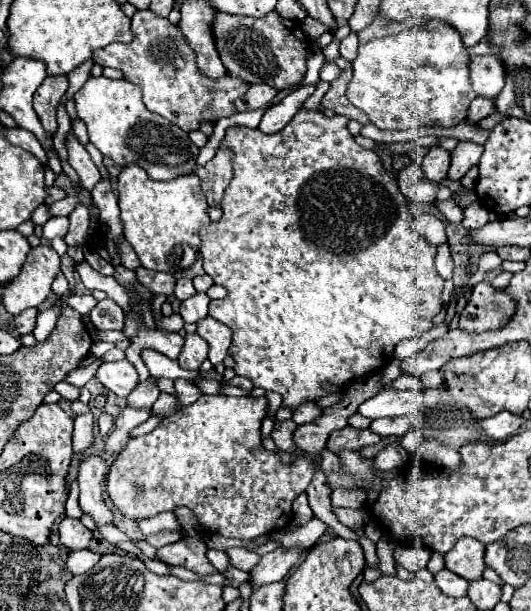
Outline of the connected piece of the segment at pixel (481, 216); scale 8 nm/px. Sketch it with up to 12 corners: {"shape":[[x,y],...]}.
{"shape":[[481,201],[465,209],[461,225],[467,231],[483,227],[489,209]]}

